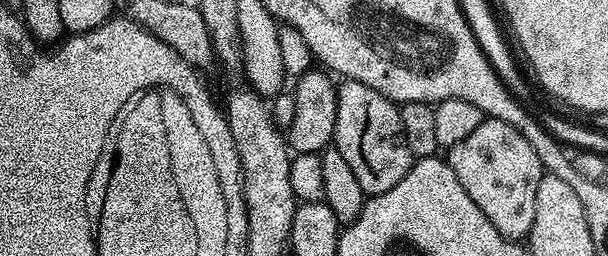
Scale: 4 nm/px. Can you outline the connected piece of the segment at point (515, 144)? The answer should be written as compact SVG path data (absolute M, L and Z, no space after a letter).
M485 117L482 125L470 133L470 137L447 148L446 158L462 189L470 193L470 201L474 201L474 205L478 205L478 209L490 217L490 225L494 225L494 229L508 239L527 240L534 225L534 201L538 201L538 185L546 174L530 141L526 141L526 137L522 137L514 125Z

